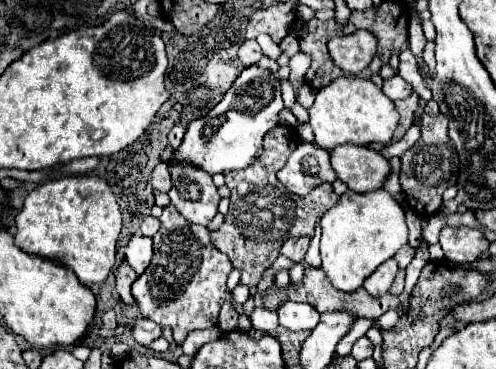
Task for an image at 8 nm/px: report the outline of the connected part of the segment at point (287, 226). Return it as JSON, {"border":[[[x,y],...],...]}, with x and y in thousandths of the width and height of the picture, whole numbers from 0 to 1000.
{"border":[[[558,339],[530,377],[530,415],[502,447],[482,463],[454,463],[454,501],[466,512],[466,561],[454,583],[454,599],[442,626],[425,631],[429,664],[462,696],[470,724],[486,729],[486,772],[518,772],[530,734],[550,718],[563,691],[571,648],[583,642],[631,642],[635,604],[663,561],[671,561],[683,528],[671,523],[667,501],[643,501],[619,534],[595,534],[571,512],[554,485],[563,453],[579,442],[579,425],[599,398],[603,371],[595,350]]]}

